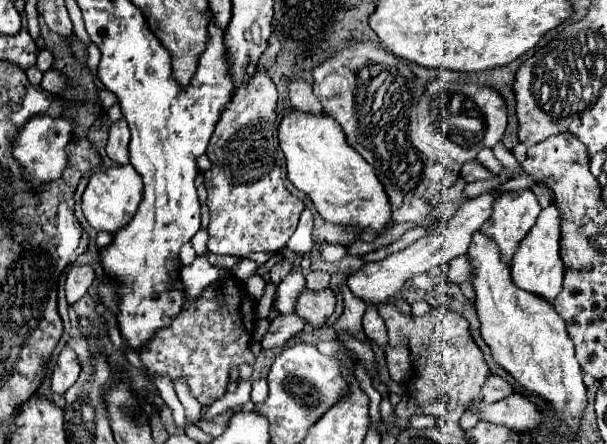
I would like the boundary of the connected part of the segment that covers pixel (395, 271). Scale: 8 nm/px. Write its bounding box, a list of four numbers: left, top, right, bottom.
[348,191,498,305]

